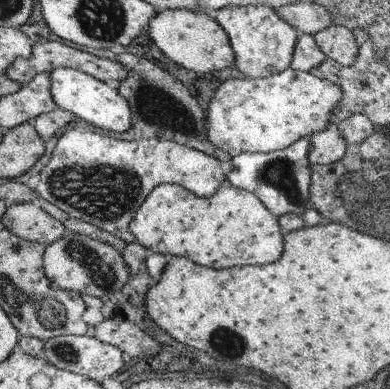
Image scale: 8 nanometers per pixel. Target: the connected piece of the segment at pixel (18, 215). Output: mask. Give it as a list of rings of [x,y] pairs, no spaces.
[[[37,202],[11,205],[1,222],[4,229],[10,230],[18,238],[44,246],[53,244],[66,233],[64,224],[45,212]]]

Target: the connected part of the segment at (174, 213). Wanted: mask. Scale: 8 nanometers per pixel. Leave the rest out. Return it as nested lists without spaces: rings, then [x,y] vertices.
[[[226,182],[209,198],[195,196],[182,186],[165,183],[156,186],[130,224],[135,241],[149,253],[190,258],[207,268],[264,266],[282,256],[282,228],[260,198]]]

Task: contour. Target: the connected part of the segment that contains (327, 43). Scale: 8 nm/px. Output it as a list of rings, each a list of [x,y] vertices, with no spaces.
[[[341,25],[328,26],[313,35],[320,51],[327,59],[338,62],[341,66],[351,66],[358,56],[358,44],[355,35]]]

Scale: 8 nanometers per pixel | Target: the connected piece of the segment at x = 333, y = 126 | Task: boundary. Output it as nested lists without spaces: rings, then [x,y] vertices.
[[[336,120],[331,121],[324,130],[309,136],[308,161],[311,166],[328,165],[346,156],[348,146],[338,128]]]

